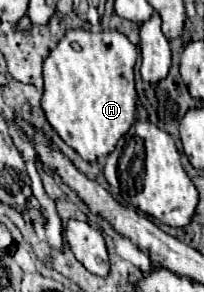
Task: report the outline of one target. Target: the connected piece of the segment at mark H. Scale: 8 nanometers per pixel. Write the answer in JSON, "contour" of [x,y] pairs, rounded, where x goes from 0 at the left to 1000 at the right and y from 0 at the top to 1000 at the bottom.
{"contour":[[[407,99],[338,106],[328,127],[240,182],[240,202],[221,202],[211,223],[221,312],[211,312],[201,366],[250,435],[289,455],[289,469],[436,558],[475,551],[485,538],[525,538],[564,510],[574,483],[662,421],[662,373],[672,373],[672,318],[662,318],[662,271],[652,271],[662,209],[672,209],[662,154],[583,106],[446,113]]]}

